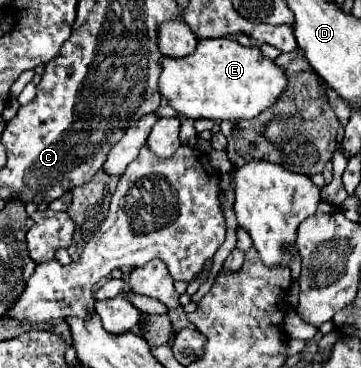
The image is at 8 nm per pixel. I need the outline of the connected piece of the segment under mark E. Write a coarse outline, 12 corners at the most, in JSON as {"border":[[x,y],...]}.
{"border":[[199,40],[161,58],[159,94],[187,118],[255,118],[285,88],[259,48]]}

